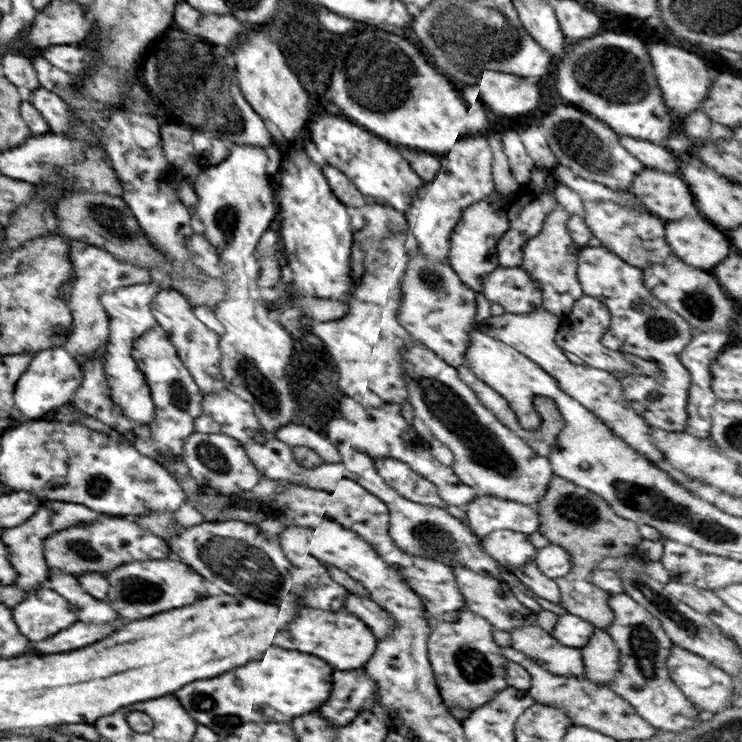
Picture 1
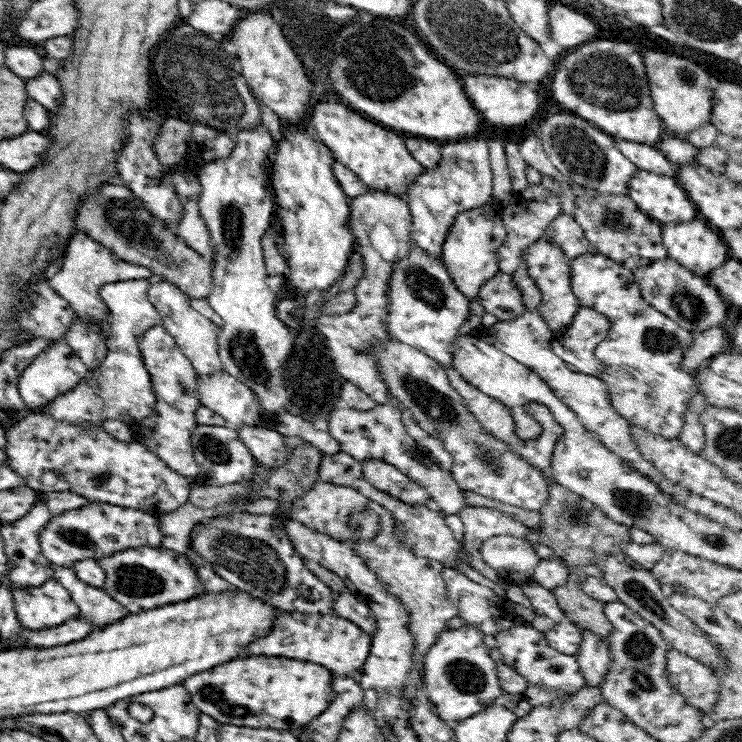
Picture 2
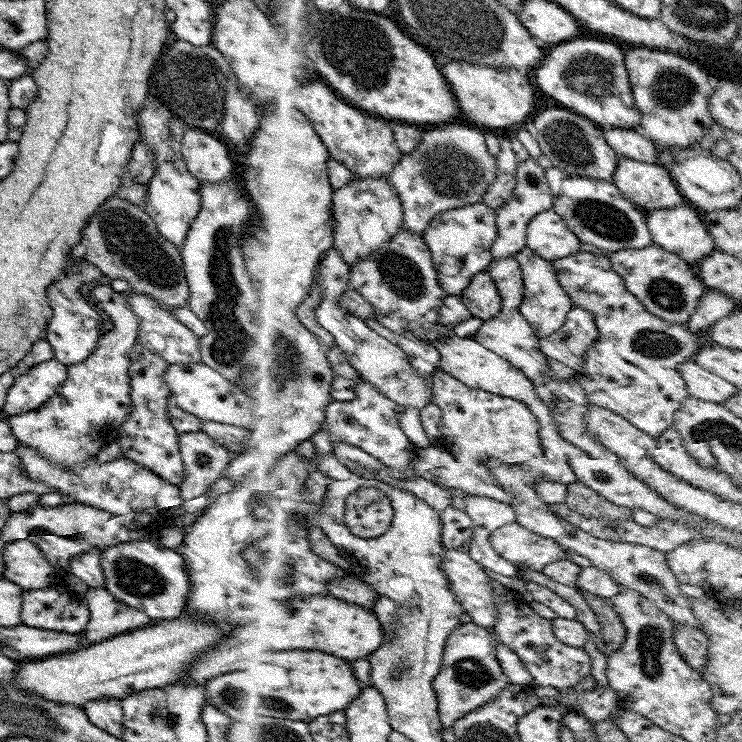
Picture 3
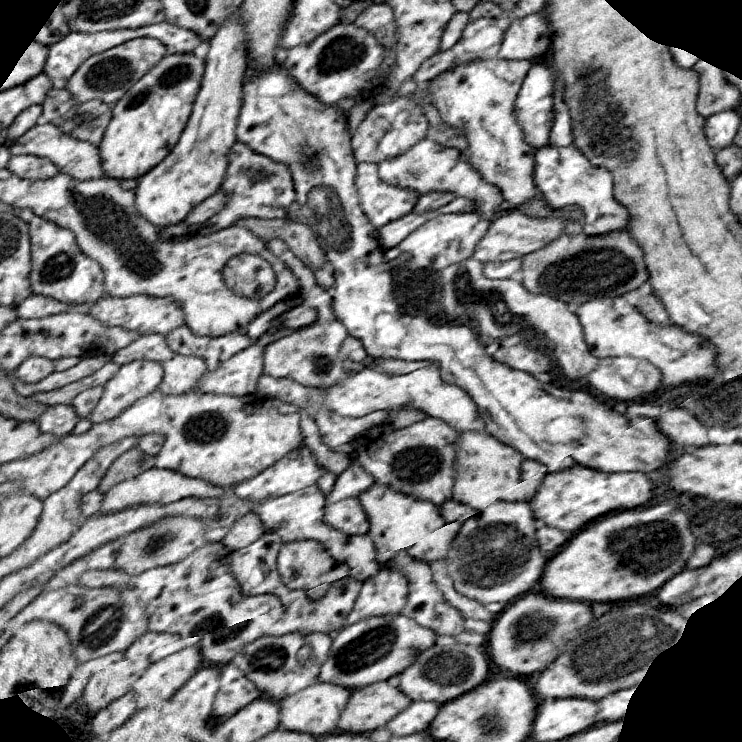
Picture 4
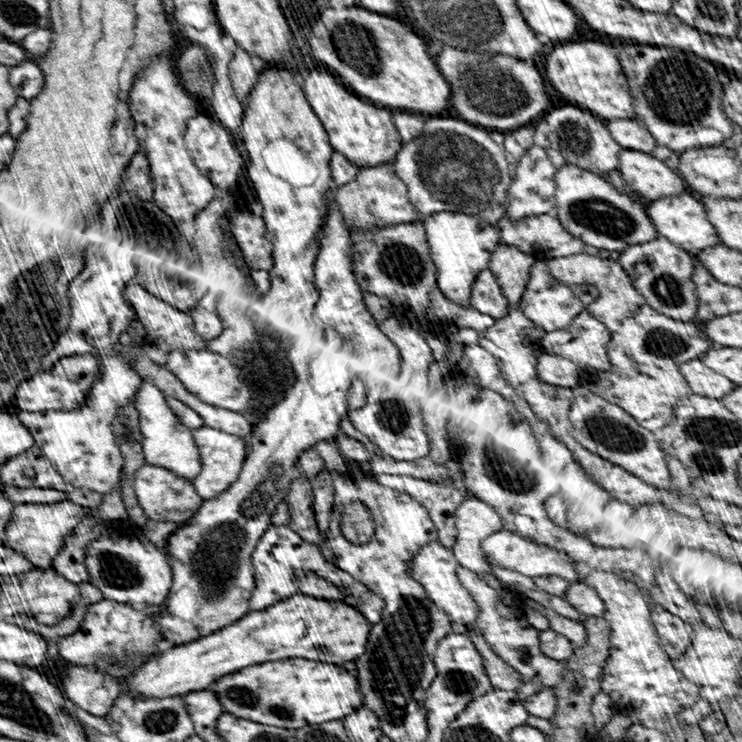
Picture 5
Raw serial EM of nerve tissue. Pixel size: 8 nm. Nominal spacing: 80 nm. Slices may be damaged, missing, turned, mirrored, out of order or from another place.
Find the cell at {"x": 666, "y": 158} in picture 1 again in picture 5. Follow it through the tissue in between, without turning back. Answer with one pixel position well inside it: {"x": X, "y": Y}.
{"x": 629, "y": 134}

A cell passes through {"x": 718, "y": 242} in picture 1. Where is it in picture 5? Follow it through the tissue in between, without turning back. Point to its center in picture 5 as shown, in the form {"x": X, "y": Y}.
{"x": 683, "y": 221}

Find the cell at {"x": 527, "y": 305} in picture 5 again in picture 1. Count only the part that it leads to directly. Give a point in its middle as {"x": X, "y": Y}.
{"x": 551, "y": 258}

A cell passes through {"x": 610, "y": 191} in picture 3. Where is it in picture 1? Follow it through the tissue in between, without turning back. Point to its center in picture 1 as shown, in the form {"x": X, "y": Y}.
{"x": 637, "y": 236}

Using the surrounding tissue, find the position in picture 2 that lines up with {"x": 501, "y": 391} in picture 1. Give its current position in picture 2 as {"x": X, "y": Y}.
{"x": 498, "y": 399}

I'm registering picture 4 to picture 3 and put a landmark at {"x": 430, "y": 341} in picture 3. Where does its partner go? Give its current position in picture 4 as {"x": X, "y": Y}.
{"x": 340, "y": 449}

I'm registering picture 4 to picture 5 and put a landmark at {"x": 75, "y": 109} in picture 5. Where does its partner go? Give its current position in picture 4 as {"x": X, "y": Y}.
{"x": 738, "y": 288}

